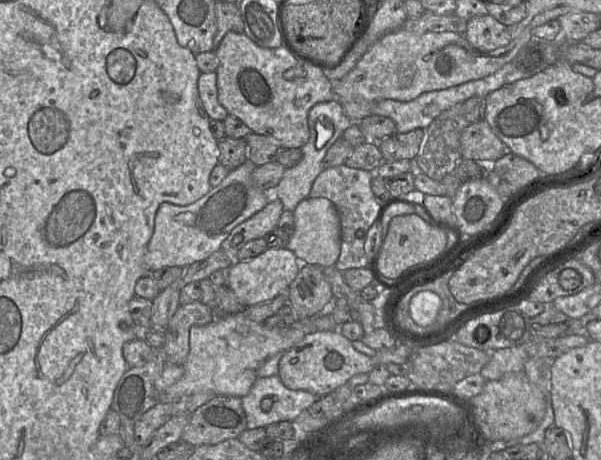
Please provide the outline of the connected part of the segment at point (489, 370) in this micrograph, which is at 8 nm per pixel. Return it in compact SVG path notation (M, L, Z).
M522 346L497 349L491 352L491 358L480 374L486 380L499 380L509 373L524 371L528 358L529 355Z

